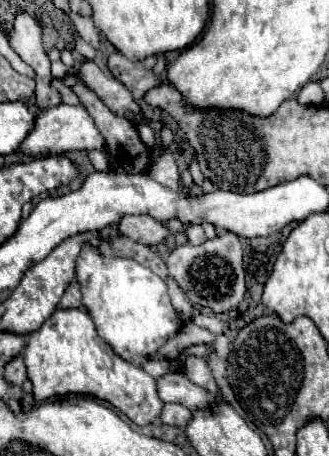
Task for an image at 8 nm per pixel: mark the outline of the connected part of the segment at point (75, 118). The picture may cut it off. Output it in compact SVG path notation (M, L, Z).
M59 104L45 114L41 114L41 122L37 122L37 130L25 138L25 142L19 148L25 154L33 156L49 156L49 154L65 154L71 150L105 150L105 140L99 134L93 118L89 116L87 108L83 104L79 106L69 106L69 104Z

